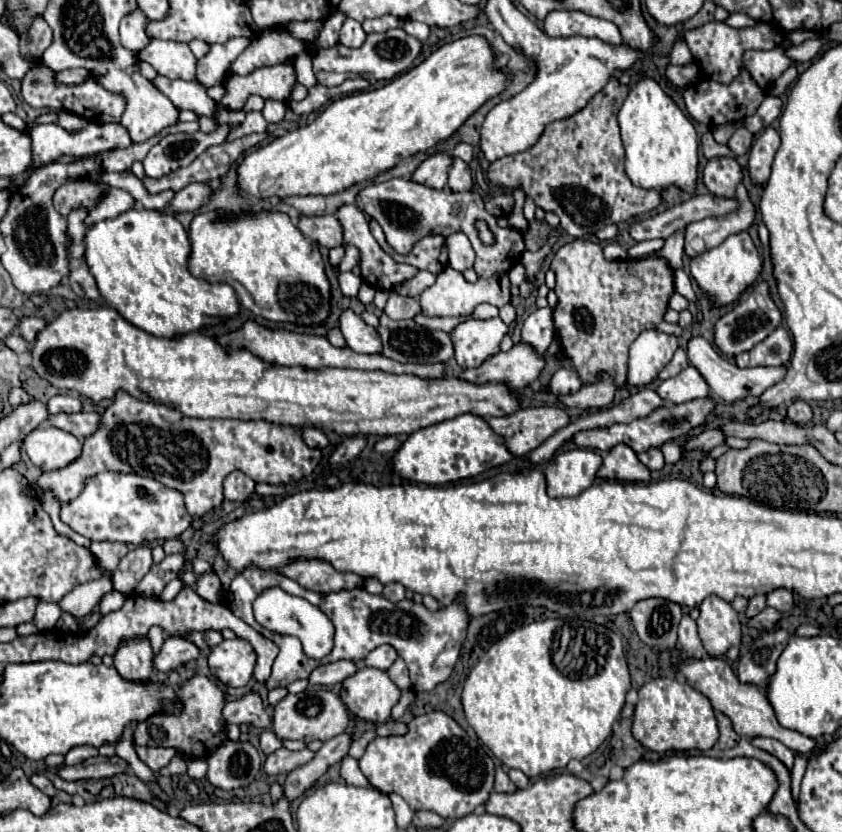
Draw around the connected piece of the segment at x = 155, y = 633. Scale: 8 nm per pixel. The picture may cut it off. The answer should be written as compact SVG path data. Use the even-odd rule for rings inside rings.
M153 626L148 632L148 637L150 639L154 655L158 654L164 643L164 631L159 626Z

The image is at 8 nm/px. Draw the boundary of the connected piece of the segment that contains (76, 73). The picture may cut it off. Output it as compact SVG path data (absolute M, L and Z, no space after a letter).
M68 69L68 71L60 71L56 75L58 85L80 85L88 79L90 79L90 73L86 69Z

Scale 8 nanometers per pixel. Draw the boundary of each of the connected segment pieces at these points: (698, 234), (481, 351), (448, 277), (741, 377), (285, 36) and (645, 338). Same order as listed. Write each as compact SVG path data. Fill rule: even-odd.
M744 185L738 187L736 199L738 199L738 209L736 211L732 211L728 215L722 215L722 217L708 217L708 219L690 223L686 227L684 251L690 259L708 251L708 249L712 249L712 247L718 247L730 235L748 231L754 225L756 205L750 201L750 195L748 195Z
M500 317L488 321L466 321L452 331L456 361L462 369L480 367L488 357L500 353L500 341L508 333L508 327Z
M446 267L436 283L432 287L428 287L422 297L420 297L420 305L424 309L426 315L430 317L450 317L450 315L468 315L472 313L472 309L480 303L490 303L494 307L502 307L506 303L510 303L510 277L508 273L496 273L488 279L478 279L476 283L468 283L460 271L454 271L452 267Z
M702 335L698 337L690 337L688 341L688 347L686 347L686 353L688 353L688 359L690 359L690 365L694 365L700 375L706 379L706 383L710 385L710 391L728 401L728 403L734 403L738 399L744 399L748 395L754 395L754 397L760 397L768 387L772 387L774 383L778 383L780 379L784 379L786 375L786 367L750 367L750 369L740 369L738 365L730 363L726 357L722 357L710 341L706 341Z
M264 31L250 47L228 67L228 75L250 75L260 67L272 67L286 63L294 55L306 49L304 41L292 37L286 31Z
M656 329L642 331L630 347L628 363L628 385L646 387L658 379L658 373L670 363L678 339L674 335L660 333Z

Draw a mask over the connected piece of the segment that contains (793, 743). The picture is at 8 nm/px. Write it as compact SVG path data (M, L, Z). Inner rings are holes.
M706 657L706 659L700 659L700 661L696 661L696 659L694 661L684 661L680 673L686 677L686 681L690 685L696 685L696 689L712 701L712 707L716 711L722 711L724 715L730 717L730 721L734 725L734 731L740 737L746 737L746 739L770 737L770 739L782 741L788 749L792 749L794 753L802 753L802 755L810 755L816 749L816 741L812 737L806 737L798 731L782 727L776 719L776 713L774 713L768 697L766 697L766 691L760 689L760 687L754 687L754 685L740 683L738 677L734 675L734 671L722 659Z

